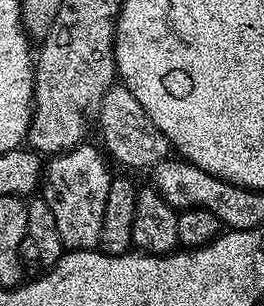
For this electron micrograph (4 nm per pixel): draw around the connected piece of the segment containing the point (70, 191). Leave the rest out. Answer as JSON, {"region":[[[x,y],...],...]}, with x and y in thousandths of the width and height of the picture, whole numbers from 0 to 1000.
{"region":[[[307,471],[284,477],[273,490],[254,490],[242,503],[205,503],[178,520],[167,562],[159,572],[159,641],[174,654],[174,667],[189,667],[189,693],[205,693],[205,732],[220,732],[220,771],[235,784],[235,797],[258,817],[360,817],[379,801],[379,775],[386,771],[386,703],[402,693],[402,637],[417,627],[417,601],[432,578],[428,559],[409,559],[417,546],[413,520],[402,513],[398,493],[375,474],[333,477],[337,471]]]}

